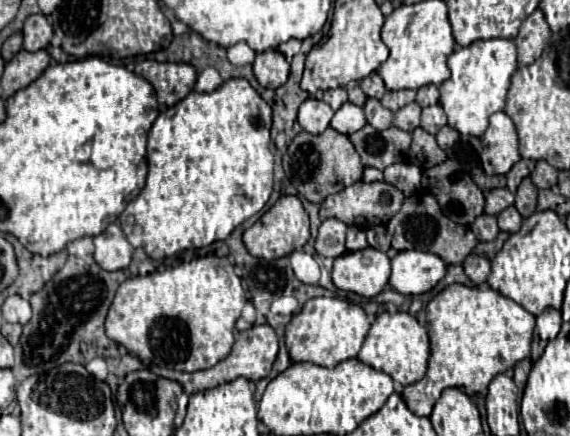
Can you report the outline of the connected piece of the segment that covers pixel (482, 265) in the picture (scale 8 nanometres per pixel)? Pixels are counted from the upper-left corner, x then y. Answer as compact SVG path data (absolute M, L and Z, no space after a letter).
M470 254L466 260L464 260L464 272L466 276L476 284L484 284L488 274L490 274L490 260L484 258L484 256L478 256L478 254Z

